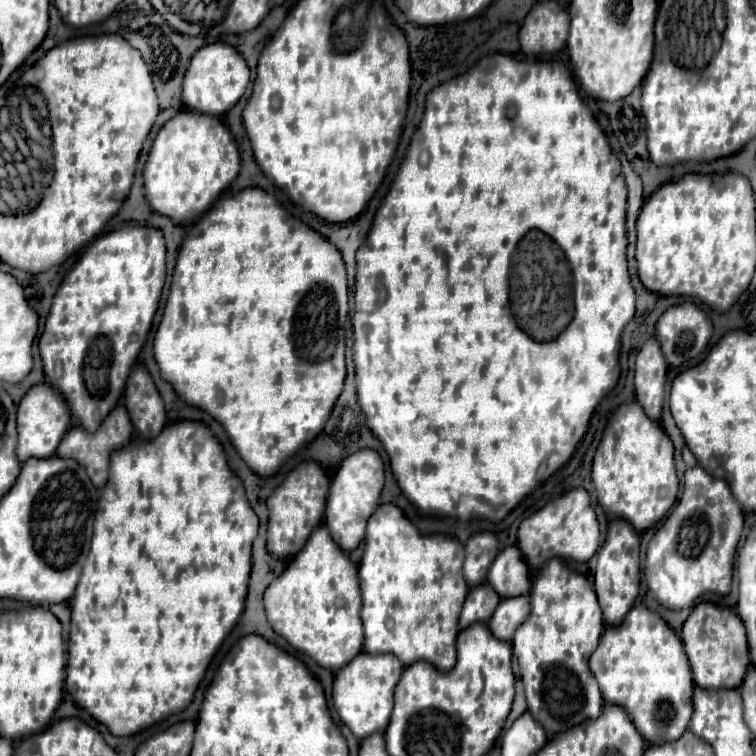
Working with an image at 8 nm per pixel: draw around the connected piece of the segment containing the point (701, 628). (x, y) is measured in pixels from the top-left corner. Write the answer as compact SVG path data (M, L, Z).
M703 602L691 610L691 616L681 630L681 640L691 662L695 684L699 688L715 690L741 686L741 680L745 680L745 672L749 670L749 648L745 624L737 614L733 614L729 608Z

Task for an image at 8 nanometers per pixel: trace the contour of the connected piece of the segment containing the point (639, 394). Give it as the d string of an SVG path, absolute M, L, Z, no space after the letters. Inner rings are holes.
M655 338L647 340L637 354L635 368L635 398L645 410L645 414L653 420L661 420L663 398L665 398L665 376L667 364L661 352L661 346Z

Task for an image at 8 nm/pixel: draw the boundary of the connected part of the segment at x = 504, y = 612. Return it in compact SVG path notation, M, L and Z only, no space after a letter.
M515 596L509 600L503 598L487 626L499 640L511 642L513 632L519 628L525 616L529 616L529 596Z

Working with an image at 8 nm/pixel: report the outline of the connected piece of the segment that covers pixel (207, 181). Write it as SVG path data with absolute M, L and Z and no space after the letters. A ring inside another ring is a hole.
M181 110L157 134L145 164L145 198L153 212L185 226L199 220L237 178L241 168L239 148L229 128L215 116Z

